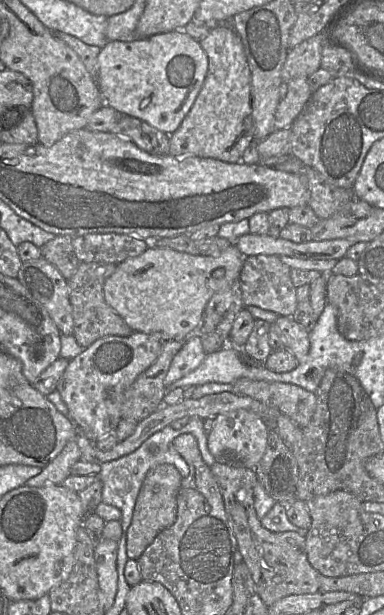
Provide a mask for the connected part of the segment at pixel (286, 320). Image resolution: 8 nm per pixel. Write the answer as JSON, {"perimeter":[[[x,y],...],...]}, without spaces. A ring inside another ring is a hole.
{"perimeter":[[[279,316],[274,324],[281,332],[285,349],[295,356],[299,364],[305,362],[310,349],[309,330],[296,322],[292,316]]]}

